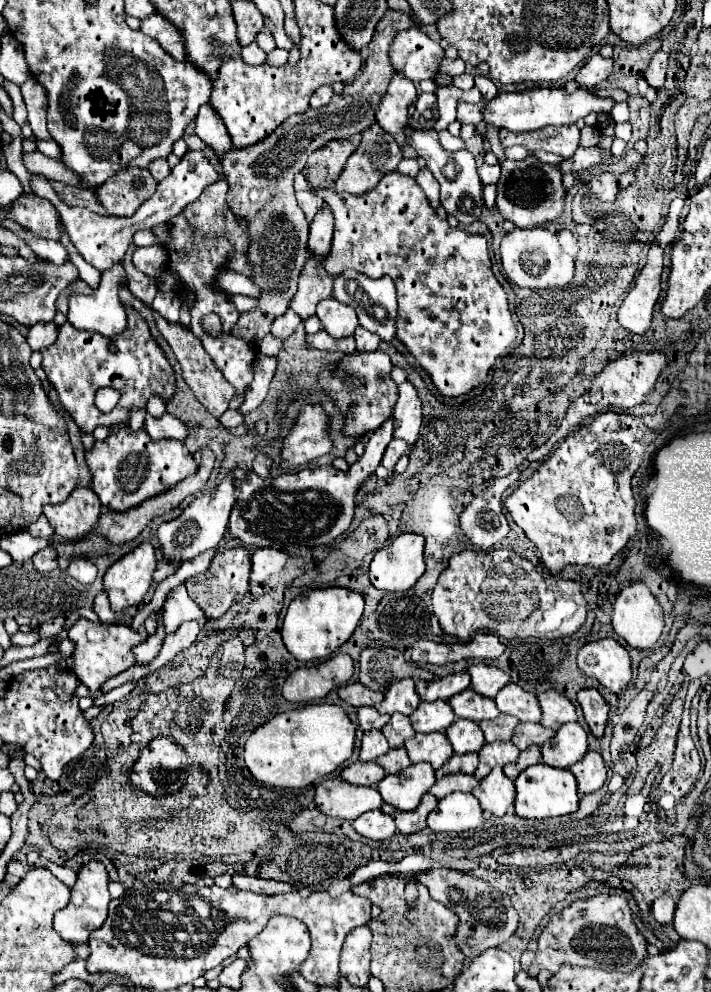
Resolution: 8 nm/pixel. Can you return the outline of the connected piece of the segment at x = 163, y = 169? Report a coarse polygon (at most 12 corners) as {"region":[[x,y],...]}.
{"region":[[154,160],[148,166],[156,180],[168,176],[166,160]]}

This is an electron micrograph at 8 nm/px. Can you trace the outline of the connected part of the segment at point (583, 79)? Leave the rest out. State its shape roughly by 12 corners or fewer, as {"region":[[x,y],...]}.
{"region":[[600,54],[576,74],[580,86],[594,88],[612,74],[612,58]]}

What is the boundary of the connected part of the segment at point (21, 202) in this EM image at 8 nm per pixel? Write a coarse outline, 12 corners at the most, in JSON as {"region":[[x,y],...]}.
{"region":[[22,194],[8,218],[34,236],[60,238],[56,208]]}

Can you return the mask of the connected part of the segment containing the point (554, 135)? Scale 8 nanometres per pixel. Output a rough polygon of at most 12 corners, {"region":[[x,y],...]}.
{"region":[[576,124],[520,134],[502,128],[502,148],[518,144],[566,160],[578,148]]}

